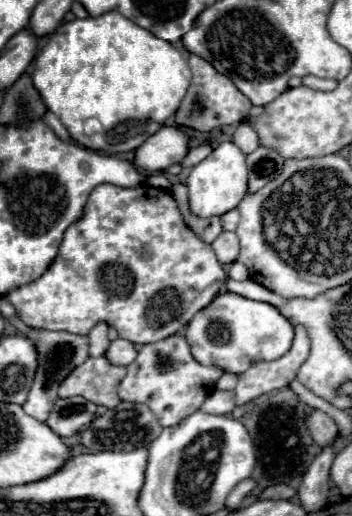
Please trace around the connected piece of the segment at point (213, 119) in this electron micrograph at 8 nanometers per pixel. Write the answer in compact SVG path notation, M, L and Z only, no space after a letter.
M190 55L190 69L192 69L192 85L184 97L184 101L180 103L178 111L176 111L176 123L180 127L192 127L196 131L208 133L214 127L224 127L230 123L238 123L244 121L246 115L250 113L252 103L248 101L248 97L244 97L234 83L220 75L208 61L204 61L198 55Z

